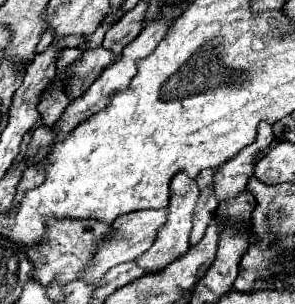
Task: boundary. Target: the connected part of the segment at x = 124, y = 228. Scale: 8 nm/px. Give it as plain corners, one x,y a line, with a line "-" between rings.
137,210
131,214
123,214
119,216
113,226
119,228
119,232
123,232
123,240
107,240
107,244
99,244
99,252
95,252
95,260
91,260
91,268
87,268
87,272
83,272
83,280
101,280
107,270
111,270
113,266
121,264
121,262
131,262
137,256
141,256
145,250
151,248
157,230
165,224
167,220
167,210

